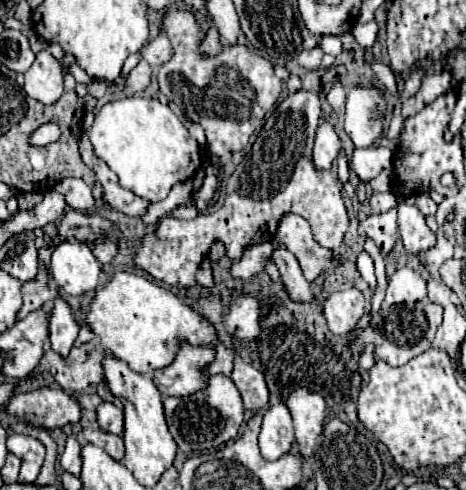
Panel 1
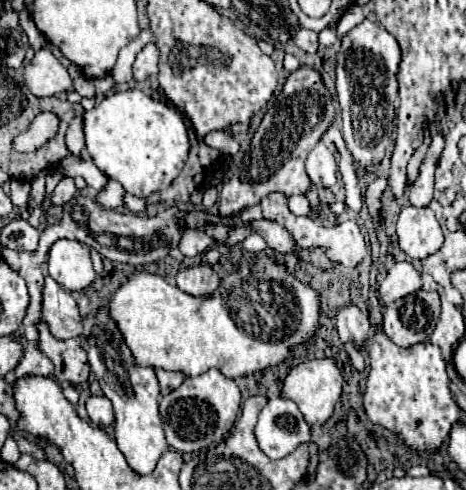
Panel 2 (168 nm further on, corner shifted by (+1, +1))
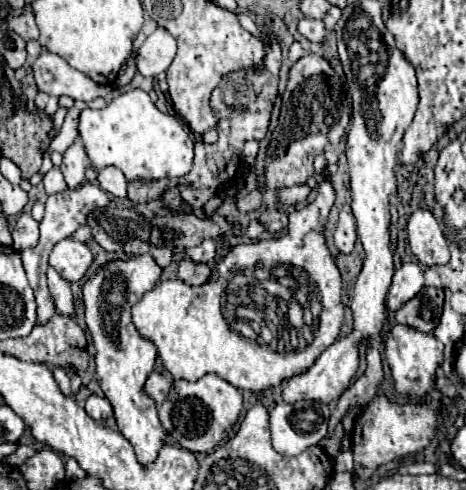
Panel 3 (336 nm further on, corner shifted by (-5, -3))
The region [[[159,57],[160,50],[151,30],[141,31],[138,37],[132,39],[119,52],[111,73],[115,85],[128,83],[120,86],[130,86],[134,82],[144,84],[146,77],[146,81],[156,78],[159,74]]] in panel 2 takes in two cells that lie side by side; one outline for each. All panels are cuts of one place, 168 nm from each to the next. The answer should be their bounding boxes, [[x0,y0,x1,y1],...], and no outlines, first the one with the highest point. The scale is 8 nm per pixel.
[[111,30,155,86],[133,42,160,84]]

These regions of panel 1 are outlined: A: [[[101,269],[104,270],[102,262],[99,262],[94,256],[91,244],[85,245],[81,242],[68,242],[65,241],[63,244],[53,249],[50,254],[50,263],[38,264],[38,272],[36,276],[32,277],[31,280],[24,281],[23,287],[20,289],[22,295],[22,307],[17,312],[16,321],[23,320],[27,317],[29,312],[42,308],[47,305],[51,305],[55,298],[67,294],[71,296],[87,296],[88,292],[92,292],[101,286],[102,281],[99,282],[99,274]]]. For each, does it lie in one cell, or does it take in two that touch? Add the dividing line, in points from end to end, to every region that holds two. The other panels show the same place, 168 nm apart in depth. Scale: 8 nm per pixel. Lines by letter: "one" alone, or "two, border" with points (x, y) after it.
A: two, border (48, 265), (52, 276), (52, 283), (61, 294)

